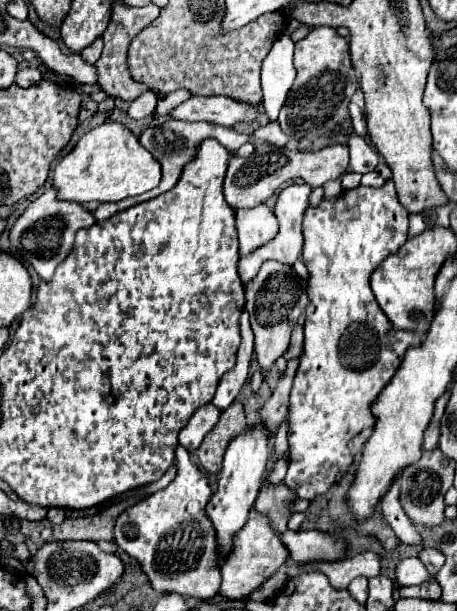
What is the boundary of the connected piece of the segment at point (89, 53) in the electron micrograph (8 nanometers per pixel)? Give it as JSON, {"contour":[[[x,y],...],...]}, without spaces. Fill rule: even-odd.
{"contour":[[[97,38],[93,44],[89,44],[85,50],[81,50],[81,56],[85,58],[85,62],[93,64],[93,62],[97,62],[97,58],[101,56],[101,48],[103,48],[103,40]]]}

